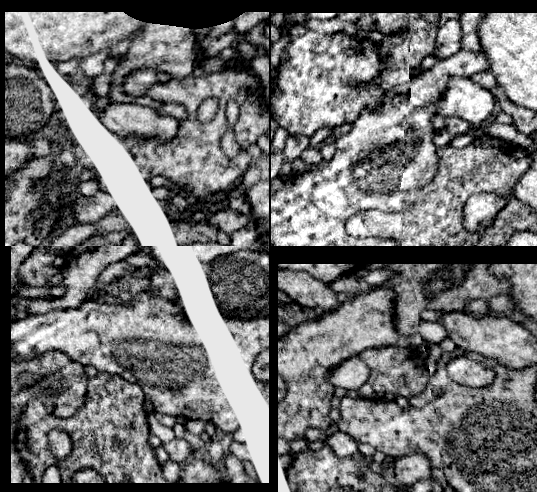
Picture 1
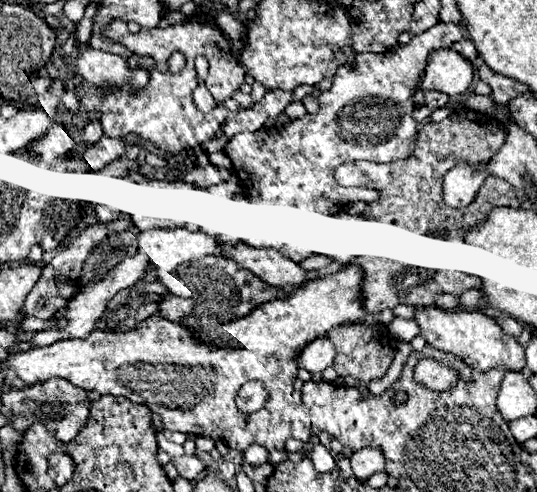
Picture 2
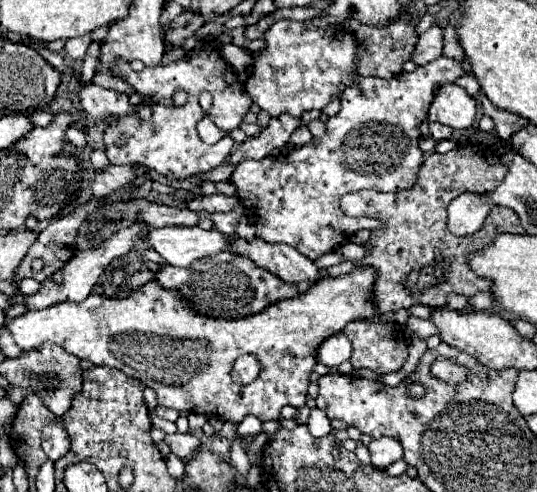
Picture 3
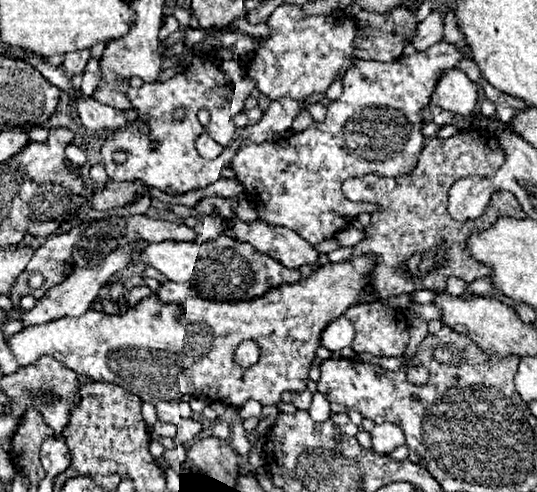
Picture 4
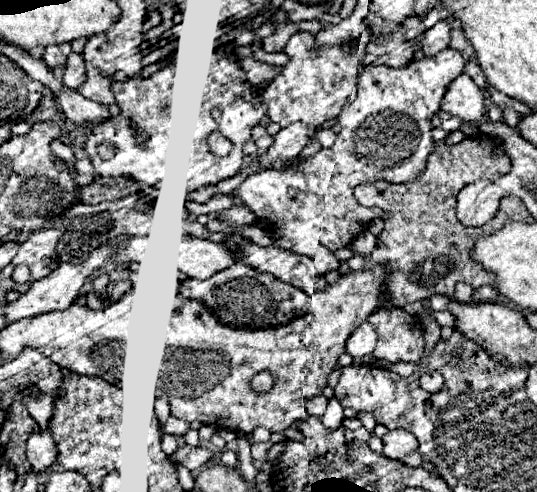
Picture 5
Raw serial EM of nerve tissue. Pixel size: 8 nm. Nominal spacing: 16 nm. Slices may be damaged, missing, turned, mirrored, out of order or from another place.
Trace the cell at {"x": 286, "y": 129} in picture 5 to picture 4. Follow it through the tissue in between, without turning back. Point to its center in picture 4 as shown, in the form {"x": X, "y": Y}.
{"x": 281, "y": 114}

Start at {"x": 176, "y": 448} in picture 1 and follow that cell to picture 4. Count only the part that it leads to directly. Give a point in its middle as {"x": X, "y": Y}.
{"x": 184, "y": 430}

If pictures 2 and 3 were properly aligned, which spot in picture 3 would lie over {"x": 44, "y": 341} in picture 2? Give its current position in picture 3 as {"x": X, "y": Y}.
{"x": 41, "y": 303}

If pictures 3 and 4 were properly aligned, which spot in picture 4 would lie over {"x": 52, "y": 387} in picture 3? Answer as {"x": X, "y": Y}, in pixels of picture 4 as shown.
{"x": 51, "y": 402}

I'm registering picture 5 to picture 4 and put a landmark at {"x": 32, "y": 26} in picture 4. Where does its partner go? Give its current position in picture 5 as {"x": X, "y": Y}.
{"x": 12, "y": 20}

